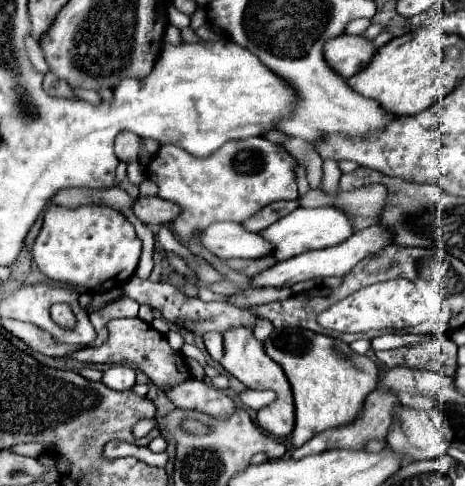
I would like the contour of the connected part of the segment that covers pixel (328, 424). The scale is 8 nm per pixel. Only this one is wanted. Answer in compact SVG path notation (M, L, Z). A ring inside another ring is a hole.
M276 329L264 341L266 353L284 369L296 403L296 425L292 431L292 445L302 447L314 435L344 427L360 417L364 399L378 383L378 365L368 355L358 355L348 343L316 335L304 329Z

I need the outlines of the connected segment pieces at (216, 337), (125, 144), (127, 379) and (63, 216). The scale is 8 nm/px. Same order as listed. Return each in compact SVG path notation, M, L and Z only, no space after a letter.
M208 331L204 335L204 345L206 345L206 349L208 349L208 353L214 361L222 359L222 355L224 355L224 337L222 337L222 333Z
M124 131L124 133L120 133L116 137L116 155L124 163L138 163L140 161L138 157L140 157L142 147L144 147L142 137L138 137L134 133Z
M116 365L104 371L102 375L102 383L114 391L126 391L132 389L132 385L136 383L136 371L132 367L126 365Z
M52 205L44 215L44 225L32 247L38 269L52 281L76 291L106 293L130 279L140 261L142 241L134 235L132 223L118 211L102 205L66 209Z

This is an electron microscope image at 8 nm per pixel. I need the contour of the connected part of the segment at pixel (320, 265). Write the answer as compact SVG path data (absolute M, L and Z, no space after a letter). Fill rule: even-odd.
M374 225L374 227L368 227L368 229L362 229L362 231L354 233L350 239L346 239L340 245L326 247L326 249L320 249L320 251L308 251L308 253L302 253L298 257L290 257L286 261L278 261L276 265L268 267L266 271L262 271L258 275L252 275L250 277L250 287L254 287L254 289L262 289L262 287L292 287L294 283L306 281L306 279L342 277L360 259L364 259L368 255L374 255L376 251L380 251L388 243L390 243L390 233L382 225Z

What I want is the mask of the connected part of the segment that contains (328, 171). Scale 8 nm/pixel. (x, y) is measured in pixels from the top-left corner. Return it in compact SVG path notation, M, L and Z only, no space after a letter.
M324 161L324 177L322 177L322 191L330 191L330 195L334 195L334 191L340 191L338 187L338 179L342 177L342 171L338 169L336 161Z

